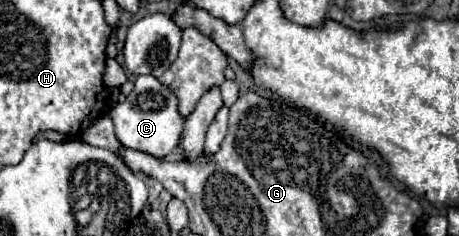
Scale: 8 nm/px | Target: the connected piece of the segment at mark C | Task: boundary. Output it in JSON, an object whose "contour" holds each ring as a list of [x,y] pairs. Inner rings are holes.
{"contour":[[[138,76],[134,82],[134,90],[126,96],[126,100],[110,110],[116,138],[126,148],[140,150],[156,158],[164,158],[178,146],[178,138],[184,126],[184,120],[178,114],[176,104],[178,100],[172,94],[172,90],[162,86],[154,76]]]}

